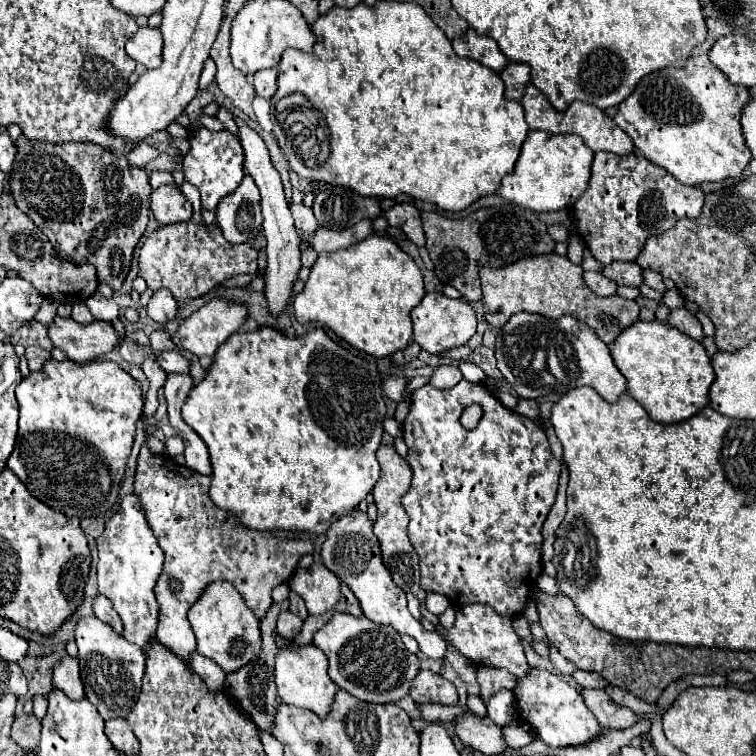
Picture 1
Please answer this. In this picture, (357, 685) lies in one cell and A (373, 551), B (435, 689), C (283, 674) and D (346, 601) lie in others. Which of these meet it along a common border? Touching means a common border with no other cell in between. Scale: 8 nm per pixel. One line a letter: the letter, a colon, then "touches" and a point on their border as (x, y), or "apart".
A: touches (383, 624)
B: touches (412, 680)
C: touches (327, 664)
D: touches (354, 615)

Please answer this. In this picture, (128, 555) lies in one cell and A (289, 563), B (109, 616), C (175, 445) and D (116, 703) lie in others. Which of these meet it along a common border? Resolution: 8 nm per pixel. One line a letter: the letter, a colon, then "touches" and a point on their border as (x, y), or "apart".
A: touches (162, 564)
B: touches (114, 609)
C: apart
D: touches (131, 642)

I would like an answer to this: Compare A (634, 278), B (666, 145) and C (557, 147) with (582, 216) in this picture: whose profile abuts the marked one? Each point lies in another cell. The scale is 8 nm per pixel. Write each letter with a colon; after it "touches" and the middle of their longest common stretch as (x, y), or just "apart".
A: touches (619, 260)
B: touches (665, 169)
C: touches (588, 180)

